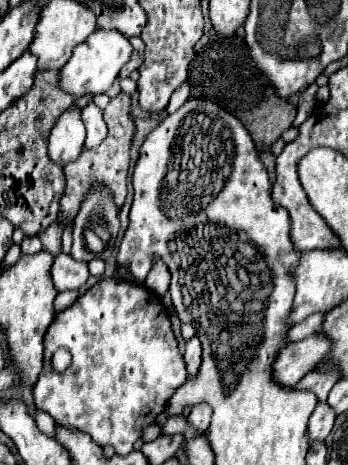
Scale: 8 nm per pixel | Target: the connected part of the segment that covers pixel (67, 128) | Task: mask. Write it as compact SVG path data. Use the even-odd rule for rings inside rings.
M76 107L66 109L50 133L50 143L48 143L50 159L58 165L76 161L80 157L80 151L84 149L84 139L86 139L86 129L80 119L80 109Z

